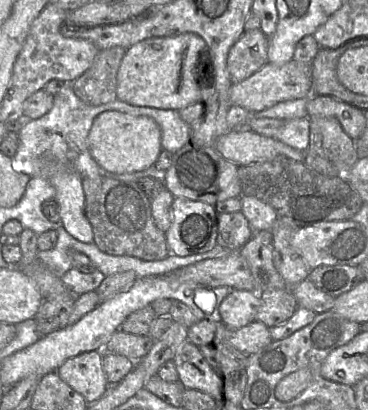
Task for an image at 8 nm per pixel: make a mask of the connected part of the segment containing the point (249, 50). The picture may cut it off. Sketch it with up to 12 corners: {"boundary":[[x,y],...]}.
{"boundary":[[245,31],[230,48],[232,84],[268,63],[269,39]]}

